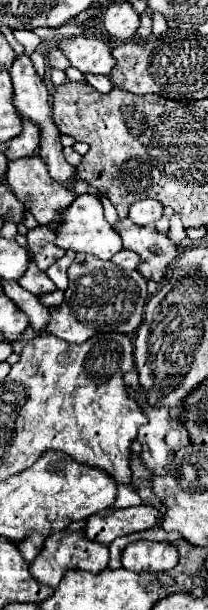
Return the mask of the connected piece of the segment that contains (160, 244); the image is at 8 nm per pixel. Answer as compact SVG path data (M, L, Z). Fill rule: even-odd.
M128 217L118 219L114 223L114 231L122 237L124 249L130 249L140 255L136 271L144 279L160 283L166 275L166 267L178 257L178 247L166 235L158 233L154 225L140 227Z

